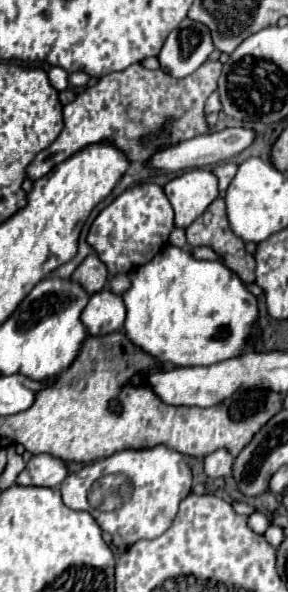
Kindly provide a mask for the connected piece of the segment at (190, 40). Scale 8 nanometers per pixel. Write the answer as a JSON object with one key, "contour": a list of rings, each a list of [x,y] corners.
{"contour":[[[184,19],[172,31],[158,55],[160,69],[172,77],[188,77],[214,51],[208,27],[192,19]]]}

